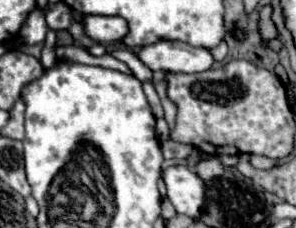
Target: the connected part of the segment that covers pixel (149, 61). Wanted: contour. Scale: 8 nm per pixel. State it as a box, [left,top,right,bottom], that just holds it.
[137,41,213,73]

